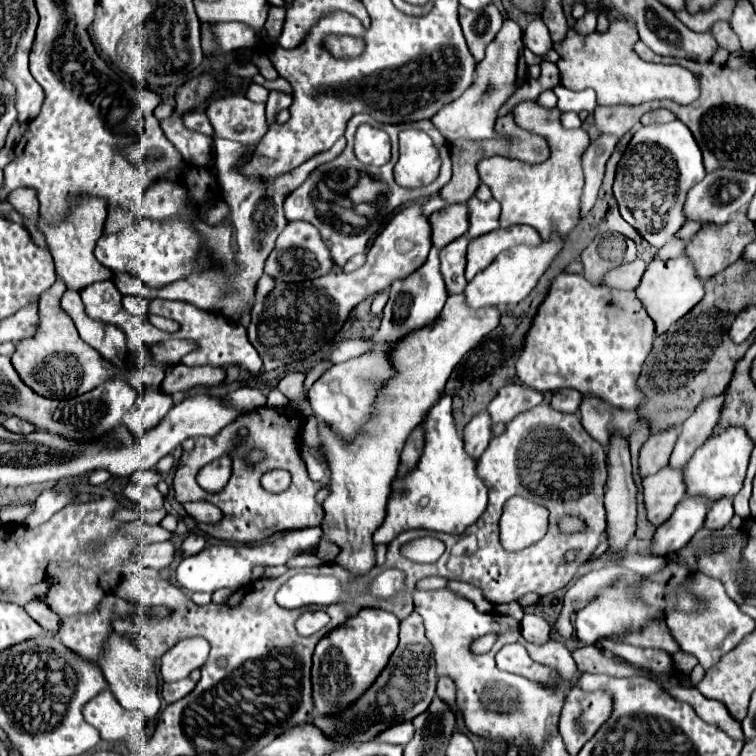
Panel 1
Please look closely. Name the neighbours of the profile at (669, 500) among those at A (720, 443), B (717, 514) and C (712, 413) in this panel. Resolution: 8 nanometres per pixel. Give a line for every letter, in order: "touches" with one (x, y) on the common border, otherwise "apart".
A: touches (684, 482)
B: apart
C: touches (675, 468)

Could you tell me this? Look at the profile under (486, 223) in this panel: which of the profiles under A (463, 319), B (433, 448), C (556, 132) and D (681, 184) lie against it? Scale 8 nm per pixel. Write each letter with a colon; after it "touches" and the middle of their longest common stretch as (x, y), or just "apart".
A: apart
B: apart
C: touches (499, 211)
D: apart

